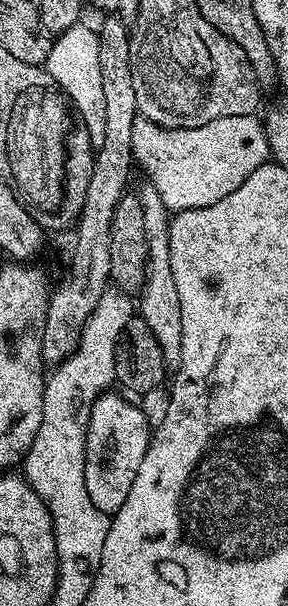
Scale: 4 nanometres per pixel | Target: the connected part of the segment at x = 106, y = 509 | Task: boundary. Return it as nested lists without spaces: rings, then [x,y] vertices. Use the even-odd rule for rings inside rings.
[[[106,391],[95,399],[85,444],[87,495],[91,495],[91,503],[95,503],[99,511],[110,515],[120,511],[123,503],[127,503],[127,494],[131,492],[131,483],[135,483],[143,455],[147,455],[151,436],[149,420],[143,415],[140,404],[133,402],[132,405],[128,396],[113,392]]]

